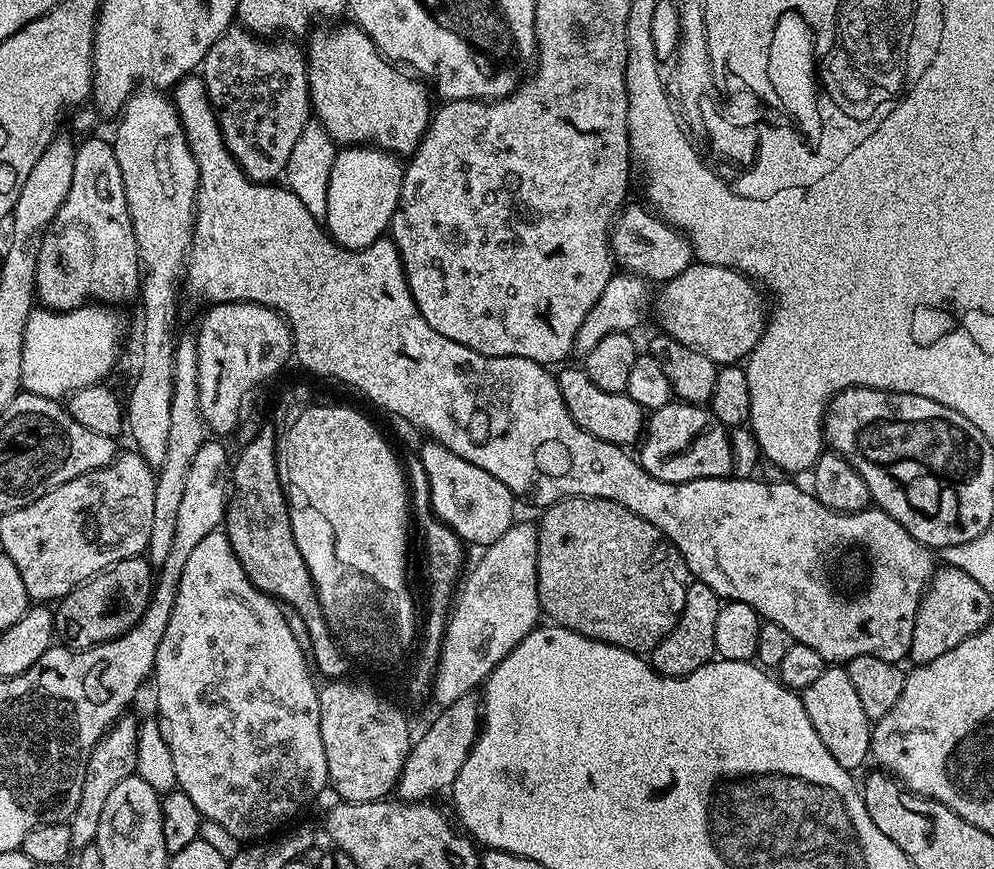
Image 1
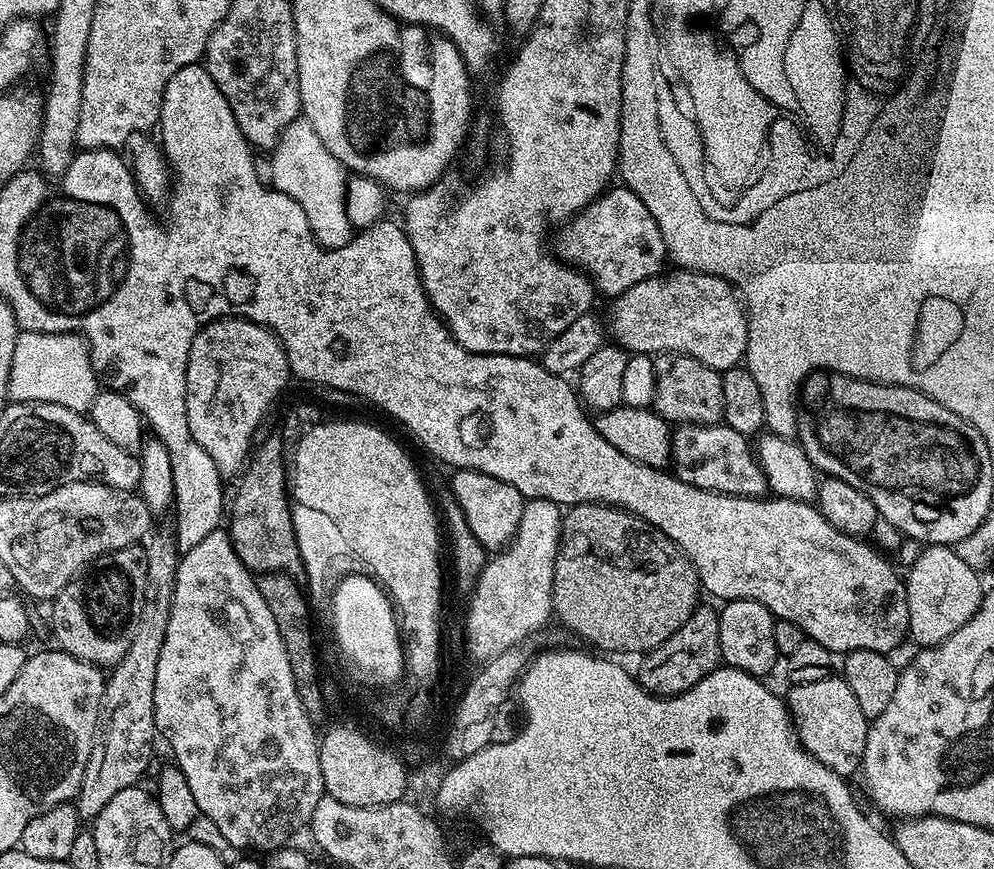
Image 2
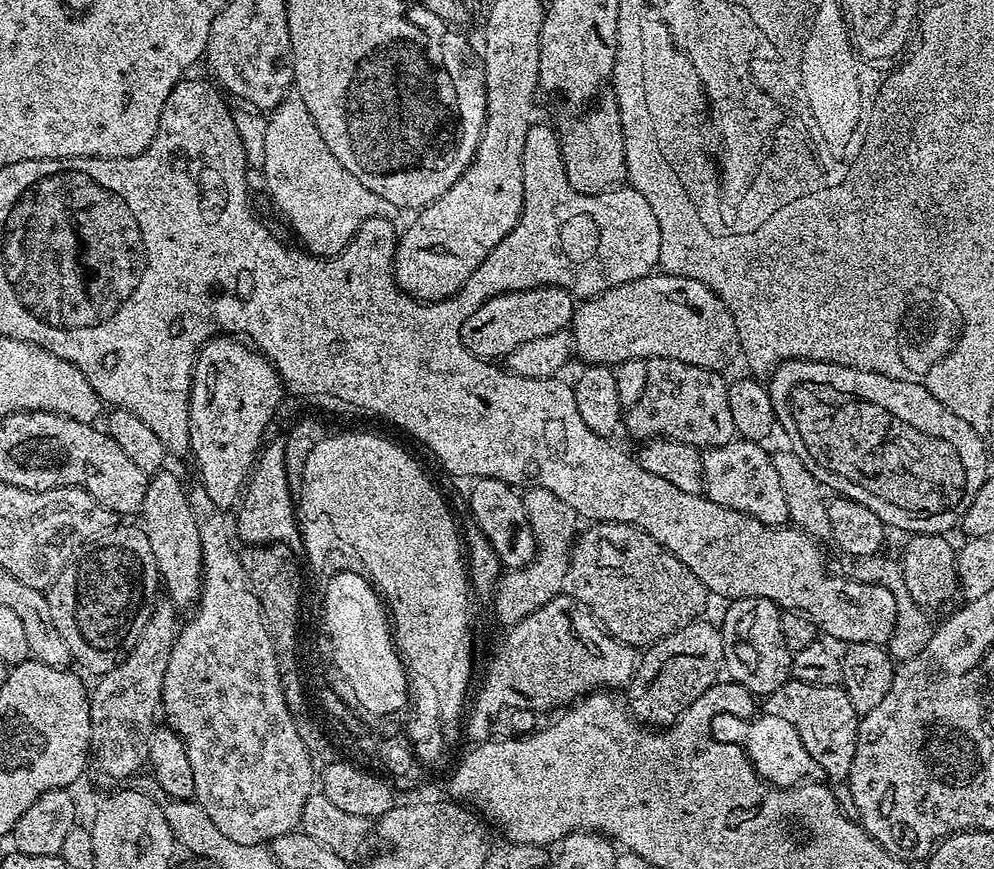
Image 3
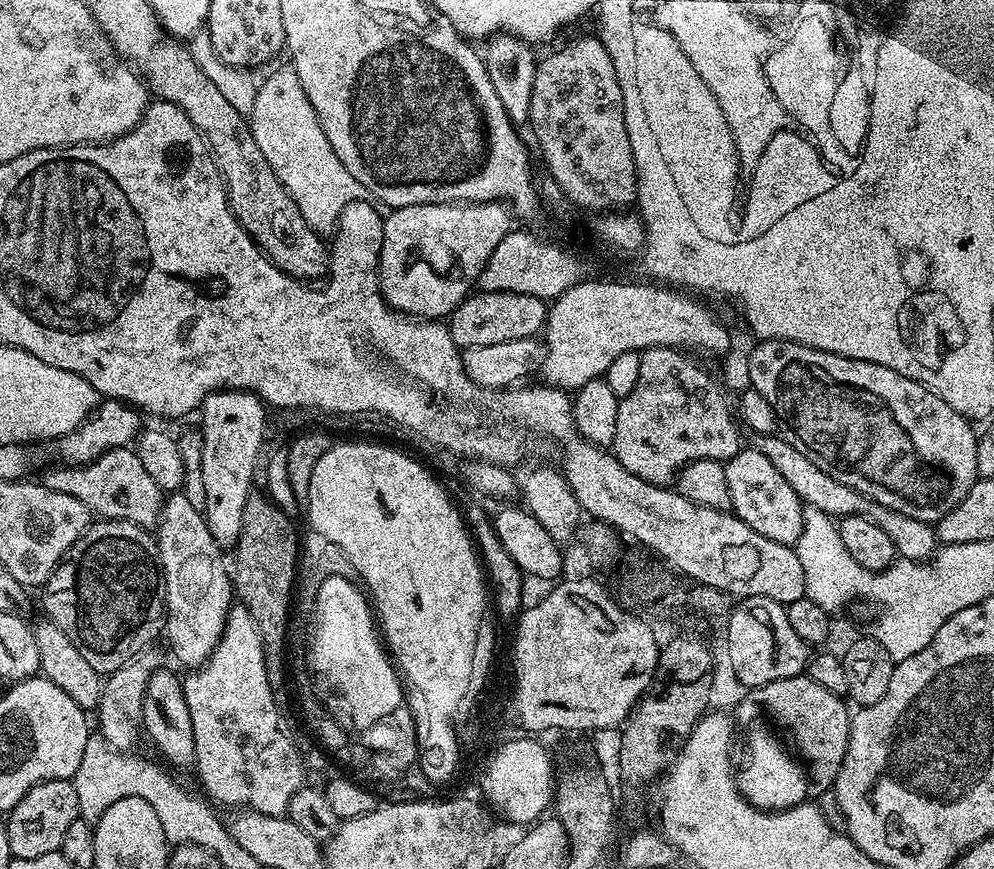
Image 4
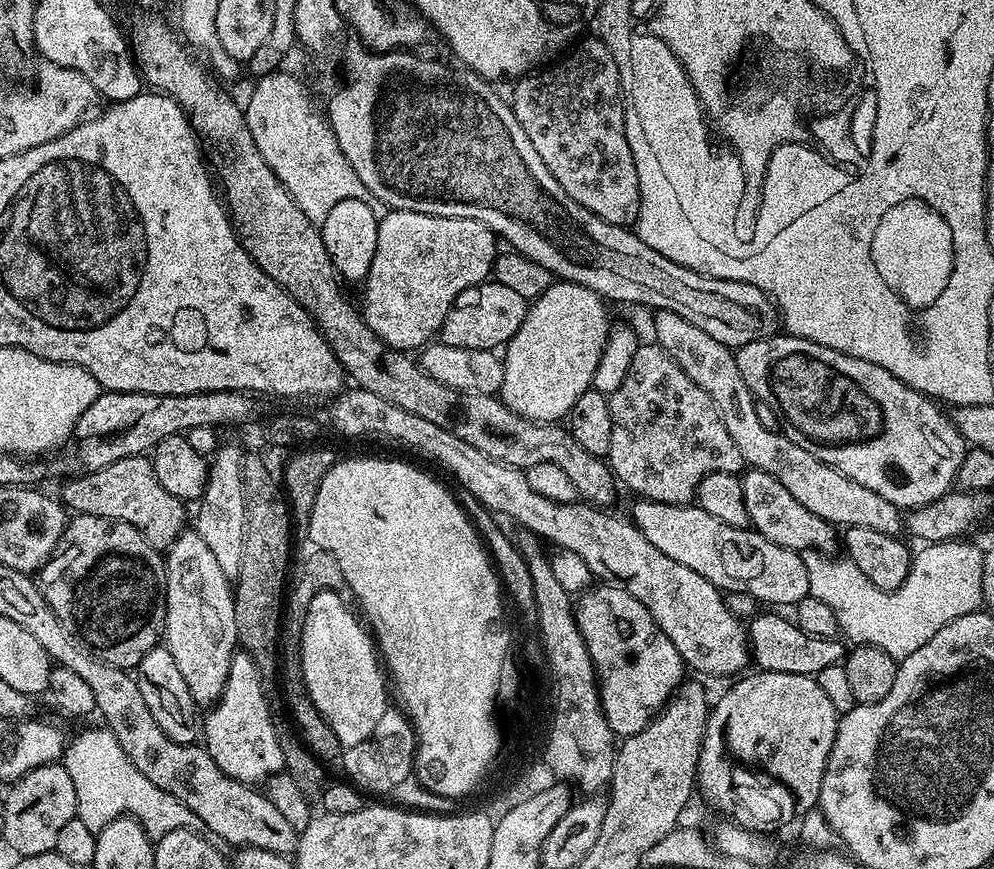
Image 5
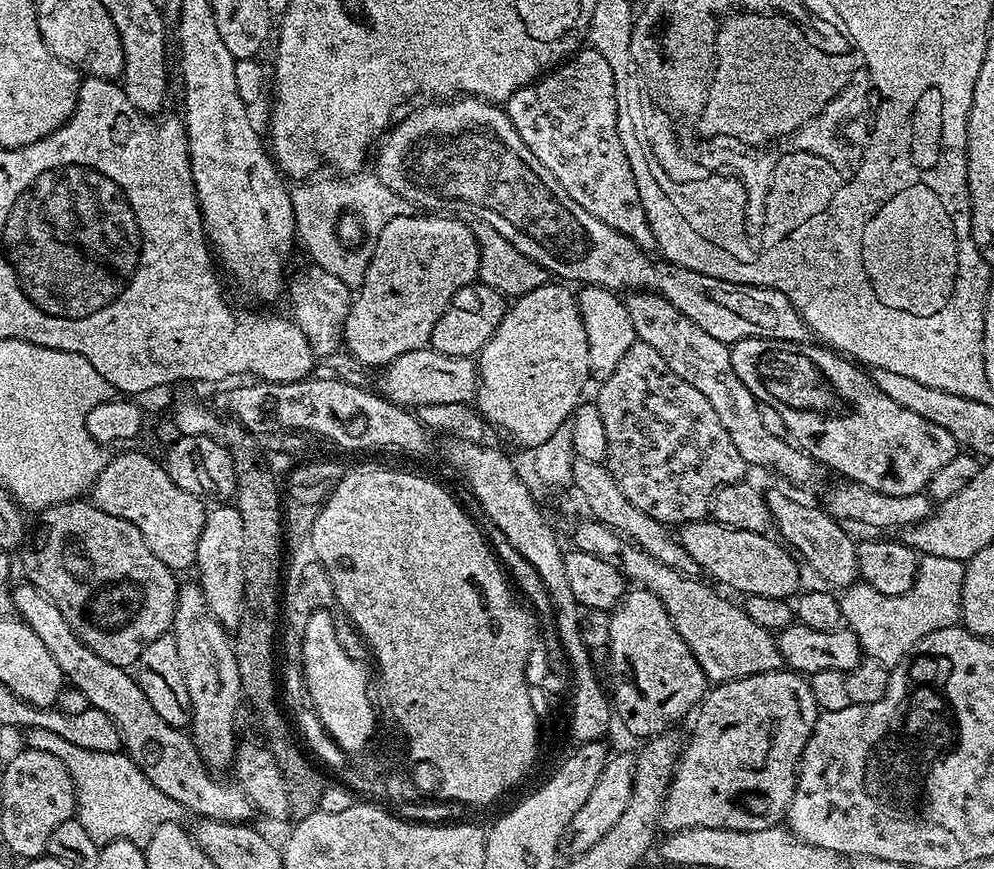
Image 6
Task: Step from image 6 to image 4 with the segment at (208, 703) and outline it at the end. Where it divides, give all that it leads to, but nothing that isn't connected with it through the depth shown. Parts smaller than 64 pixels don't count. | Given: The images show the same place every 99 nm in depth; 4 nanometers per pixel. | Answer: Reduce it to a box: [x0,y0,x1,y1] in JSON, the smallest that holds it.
[154,491,234,670]

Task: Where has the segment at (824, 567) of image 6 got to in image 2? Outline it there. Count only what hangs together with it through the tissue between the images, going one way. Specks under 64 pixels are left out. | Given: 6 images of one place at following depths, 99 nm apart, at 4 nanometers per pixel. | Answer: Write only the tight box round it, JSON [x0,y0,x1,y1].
[671,422,769,500]

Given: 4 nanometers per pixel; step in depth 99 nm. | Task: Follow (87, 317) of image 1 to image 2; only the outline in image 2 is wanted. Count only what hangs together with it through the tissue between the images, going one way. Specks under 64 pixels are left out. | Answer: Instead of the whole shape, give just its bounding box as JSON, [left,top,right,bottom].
[8,331,98,414]

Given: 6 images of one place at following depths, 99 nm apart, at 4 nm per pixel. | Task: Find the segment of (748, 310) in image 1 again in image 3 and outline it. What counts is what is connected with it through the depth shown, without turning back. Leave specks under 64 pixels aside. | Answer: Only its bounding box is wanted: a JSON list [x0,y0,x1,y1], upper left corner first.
[570,274,740,370]

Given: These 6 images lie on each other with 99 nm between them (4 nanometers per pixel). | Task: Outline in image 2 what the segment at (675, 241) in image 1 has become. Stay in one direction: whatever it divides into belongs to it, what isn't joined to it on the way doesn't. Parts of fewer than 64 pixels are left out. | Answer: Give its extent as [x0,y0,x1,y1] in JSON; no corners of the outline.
[554,186,666,297]

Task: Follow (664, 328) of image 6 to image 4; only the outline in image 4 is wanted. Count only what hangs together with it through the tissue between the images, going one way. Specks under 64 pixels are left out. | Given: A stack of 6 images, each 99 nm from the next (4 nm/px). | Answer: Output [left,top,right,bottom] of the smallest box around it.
[754,434,938,562]

